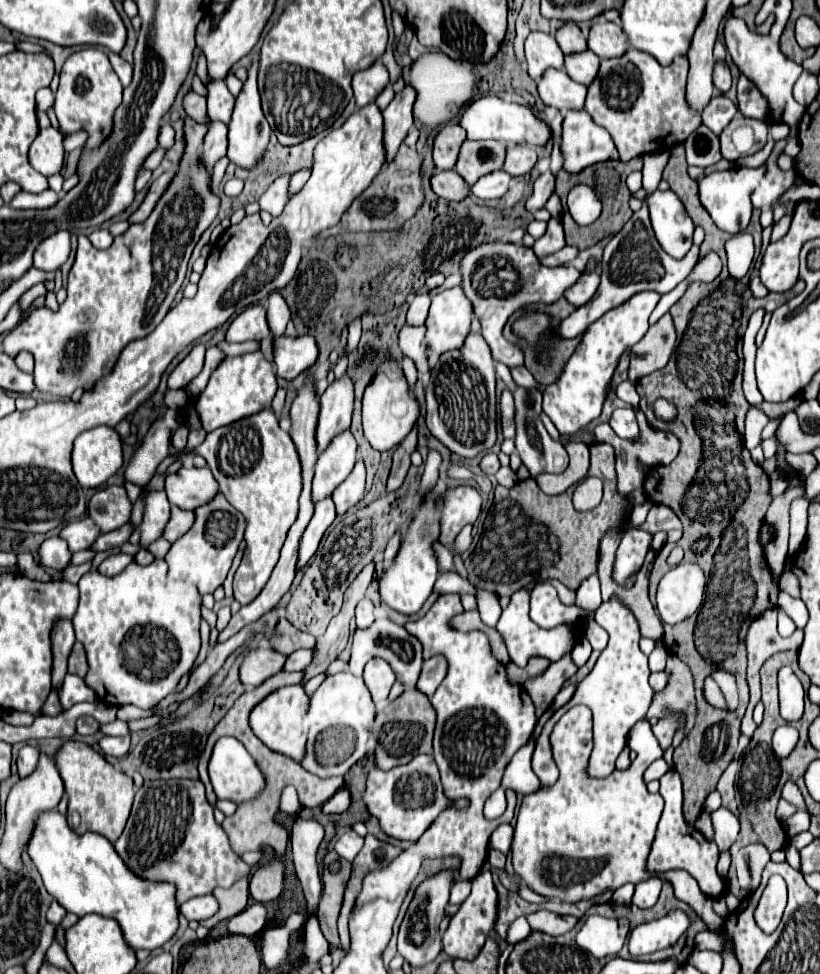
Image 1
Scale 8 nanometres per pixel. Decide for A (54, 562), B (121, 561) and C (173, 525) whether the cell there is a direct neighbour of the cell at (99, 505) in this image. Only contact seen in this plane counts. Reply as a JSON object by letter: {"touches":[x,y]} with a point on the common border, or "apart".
{"A":"apart","B":"apart","C":"apart"}

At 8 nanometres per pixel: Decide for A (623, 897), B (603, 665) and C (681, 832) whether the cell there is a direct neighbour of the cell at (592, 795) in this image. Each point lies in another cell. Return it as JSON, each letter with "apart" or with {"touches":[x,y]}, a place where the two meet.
{"A":{"touches":[624,884]},"B":{"touches":[591,749]},"C":{"touches":[672,869]}}

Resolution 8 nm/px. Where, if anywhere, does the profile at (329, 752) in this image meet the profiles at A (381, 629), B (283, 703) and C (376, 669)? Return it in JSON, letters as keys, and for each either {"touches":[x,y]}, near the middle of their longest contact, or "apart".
{"A":{"touches":[354,674]},"B":{"touches":[306,729]},"C":{"touches":[369,692]}}

